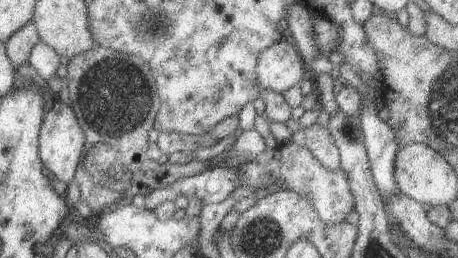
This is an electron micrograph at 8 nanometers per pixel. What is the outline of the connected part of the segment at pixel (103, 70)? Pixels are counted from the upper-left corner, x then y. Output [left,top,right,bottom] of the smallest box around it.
[67,45,232,213]

